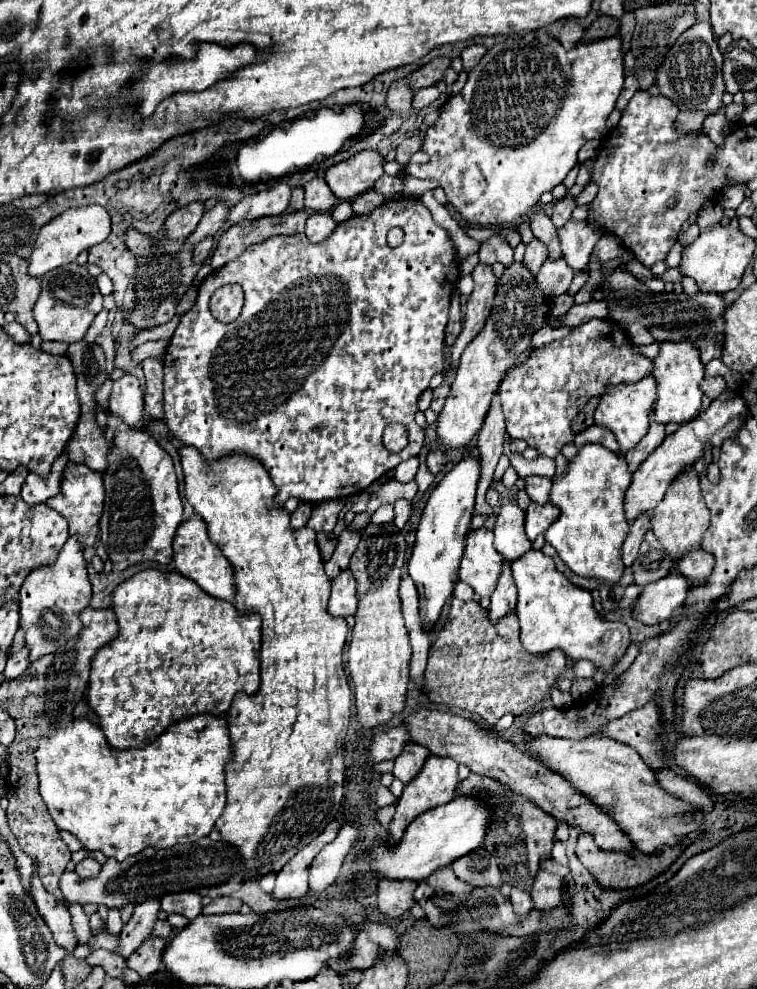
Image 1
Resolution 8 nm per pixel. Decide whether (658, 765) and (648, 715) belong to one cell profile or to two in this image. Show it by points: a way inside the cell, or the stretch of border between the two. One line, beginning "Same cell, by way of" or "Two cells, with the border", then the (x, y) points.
Same cell, by way of (645, 740)

